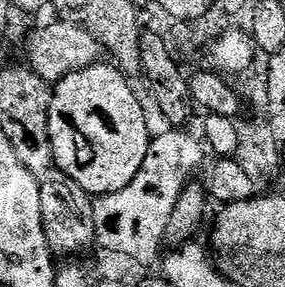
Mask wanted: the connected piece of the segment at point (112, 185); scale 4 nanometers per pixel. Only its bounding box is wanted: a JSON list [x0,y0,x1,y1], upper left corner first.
[45,62,151,198]

